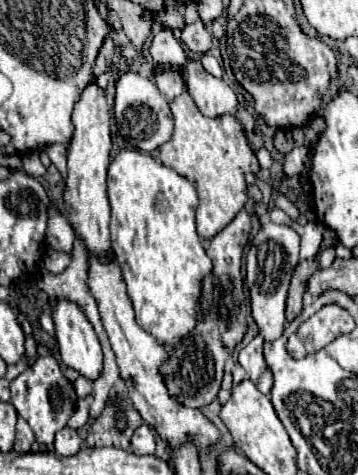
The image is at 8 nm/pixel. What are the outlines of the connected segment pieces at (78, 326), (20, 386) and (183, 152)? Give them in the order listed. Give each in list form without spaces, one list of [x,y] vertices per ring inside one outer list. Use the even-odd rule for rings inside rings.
[[[60,300],[50,310],[52,310],[54,324],[56,324],[56,342],[60,348],[62,362],[68,368],[74,368],[78,374],[86,376],[90,382],[98,380],[102,374],[102,368],[104,368],[102,348],[100,348],[100,340],[92,328],[92,324],[88,322],[88,318],[82,314],[82,310],[74,302],[66,302],[66,300]]]
[[[38,356],[18,378],[12,380],[10,390],[12,390],[12,406],[30,424],[30,428],[36,434],[36,442],[42,448],[52,450],[54,434],[66,426],[68,418],[74,412],[74,404],[78,398],[72,388],[72,382],[68,382],[62,376],[56,358],[54,356]]]
[[[188,92],[180,94],[170,104],[170,108],[174,114],[174,134],[170,142],[158,148],[160,150],[158,158],[164,166],[176,170],[180,176],[184,176],[188,182],[196,186],[200,198],[200,206],[196,212],[198,234],[204,242],[208,242],[226,224],[230,224],[230,220],[244,208],[248,200],[244,176],[246,172],[260,170],[260,166],[254,152],[248,146],[244,128],[236,120],[236,116],[206,118],[202,116],[202,112],[198,112]]]

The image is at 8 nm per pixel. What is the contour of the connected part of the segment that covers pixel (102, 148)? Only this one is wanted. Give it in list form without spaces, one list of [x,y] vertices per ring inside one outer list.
[[[96,78],[82,90],[82,96],[74,104],[72,112],[74,136],[68,144],[68,182],[66,182],[66,212],[68,222],[78,236],[84,238],[84,246],[90,254],[110,252],[110,204],[106,194],[106,172],[110,166],[110,114],[104,90],[96,84]]]

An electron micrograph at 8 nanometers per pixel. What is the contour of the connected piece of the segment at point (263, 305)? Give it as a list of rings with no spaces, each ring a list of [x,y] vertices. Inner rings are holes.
[[[264,222],[256,238],[252,240],[252,246],[246,256],[246,284],[250,290],[250,308],[252,318],[258,324],[260,334],[266,342],[276,340],[282,336],[286,326],[286,294],[288,284],[292,278],[292,272],[298,264],[298,252],[300,252],[300,236],[290,226],[280,226],[274,222]]]

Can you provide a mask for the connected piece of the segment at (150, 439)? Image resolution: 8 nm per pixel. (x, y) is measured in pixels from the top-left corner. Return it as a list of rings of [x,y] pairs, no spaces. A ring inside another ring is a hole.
[[[142,424],[134,430],[134,436],[130,440],[132,444],[132,450],[136,454],[154,454],[154,448],[156,448],[156,436],[152,432],[152,428],[148,424]]]

